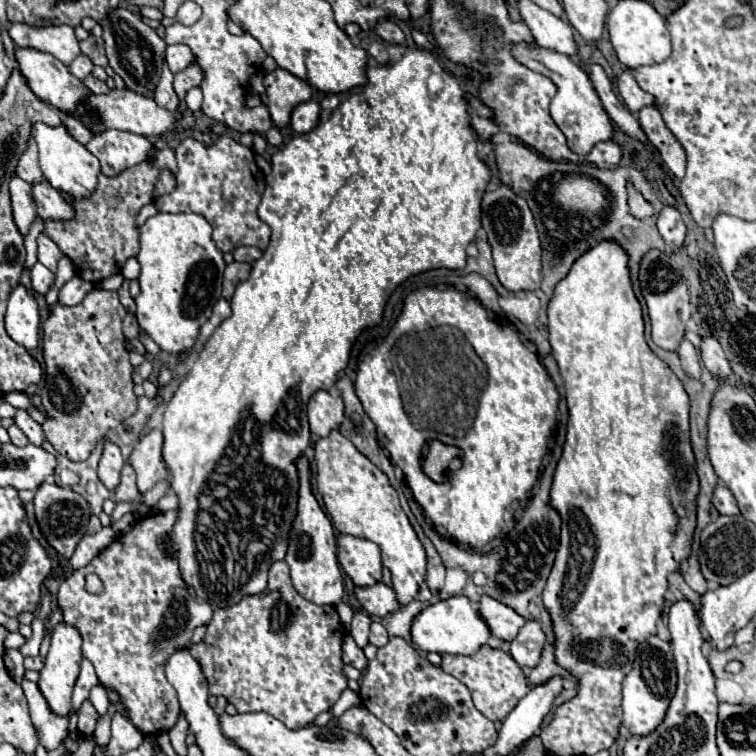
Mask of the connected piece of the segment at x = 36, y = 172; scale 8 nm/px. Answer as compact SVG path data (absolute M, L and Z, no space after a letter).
M34 137L28 139L26 143L26 151L20 155L18 165L16 165L16 175L22 177L26 183L34 183L42 179L42 171L38 167L38 149L36 149L36 141Z

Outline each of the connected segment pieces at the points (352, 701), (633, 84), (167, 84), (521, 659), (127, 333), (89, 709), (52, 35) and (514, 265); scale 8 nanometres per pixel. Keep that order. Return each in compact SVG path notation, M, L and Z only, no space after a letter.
M346 689L342 695L340 695L340 699L336 701L336 705L330 709L336 717L340 717L346 709L350 709L350 707L354 707L354 705L358 705L360 703L360 697L358 697L358 693L356 691L352 691L352 689Z
M626 69L626 71L618 77L618 91L620 91L624 103L628 105L628 109L630 109L632 113L638 113L644 105L654 105L654 97L652 97L648 91L640 89L640 85L638 85L638 81L634 79L634 75L632 75L630 69Z
M164 60L164 73L162 73L160 83L158 83L156 91L154 91L154 101L160 107L168 109L168 111L176 111L176 107L178 107L178 97L176 97L176 93L172 89L172 79L174 79L174 75L170 73L170 69L168 69L168 65Z
M530 619L518 633L518 637L510 643L512 659L520 667L536 667L542 657L546 635L542 631L542 625L534 619Z
M126 315L124 317L124 337L126 339L136 339L138 337L138 333L140 333L140 327L138 327L138 321L136 321L136 317L134 315Z
M84 701L80 711L78 711L78 731L86 737L94 733L94 727L98 723L98 713L94 709L94 705L90 705L90 701Z
M14 23L8 29L10 37L18 47L32 47L44 53L54 55L64 65L70 65L74 57L80 55L78 39L74 37L74 29L70 25L30 25L30 23Z
M500 185L496 191L488 191L482 199L482 227L488 233L488 243L492 247L494 267L500 283L508 291L538 289L542 281L542 247L526 199L516 195L506 185Z

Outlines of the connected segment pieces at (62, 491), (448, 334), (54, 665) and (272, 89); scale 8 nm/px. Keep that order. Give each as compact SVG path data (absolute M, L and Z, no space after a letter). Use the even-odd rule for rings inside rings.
M46 481L38 487L36 495L34 495L34 509L36 509L36 519L38 525L44 533L44 537L48 539L48 543L64 557L70 559L74 549L78 547L78 543L82 541L82 537L86 535L86 527L88 527L88 519L90 519L90 505L88 501L74 493L70 487L60 487L54 481Z
M422 287L412 291L402 307L402 313L398 317L398 321L394 323L394 327L390 329L390 333L386 335L386 339L382 341L382 345L378 345L370 355L366 355L360 363L358 363L358 371L356 371L356 381L354 381L354 389L356 395L366 411L366 415L372 419L372 423L376 425L378 431L378 441L384 449L388 449L390 458L394 461L394 465L404 471L404 479L410 487L410 491L414 493L414 499L420 503L420 507L424 509L426 517L434 523L444 527L452 539L456 539L458 543L464 543L472 549L480 549L484 547L488 541L492 541L494 537L500 535L502 527L504 527L504 513L512 503L522 503L526 501L528 491L534 487L538 473L540 473L540 465L542 465L542 457L546 455L548 449L548 435L550 429L556 425L556 413L558 413L558 391L554 381L550 379L550 375L546 373L546 369L542 367L542 363L538 361L536 353L528 351L526 345L520 341L518 331L500 325L498 321L494 321L488 313L488 309L476 301L470 299L468 295L454 291L454 289L436 289L436 287ZM428 439L438 439L442 443L448 445L456 445L464 451L462 457L462 467L458 471L448 471L444 475L444 479L440 483L432 481L422 469L420 469L420 453L422 453L422 445Z
M64 621L54 625L52 637L50 637L50 651L46 655L46 665L40 671L40 681L38 687L42 695L48 699L48 705L54 713L66 715L70 711L70 701L72 701L72 689L80 673L80 661L82 661L82 637L80 631Z
M280 67L264 75L264 87L270 101L268 109L276 127L288 125L294 105L302 101L310 101L314 93L314 89L306 81L298 79L296 75Z

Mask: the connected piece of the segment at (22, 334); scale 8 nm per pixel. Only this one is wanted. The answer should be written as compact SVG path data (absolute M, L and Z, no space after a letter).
M20 283L10 293L10 299L8 299L6 331L16 343L32 351L38 345L38 327L40 327L38 303L30 293L30 289Z

